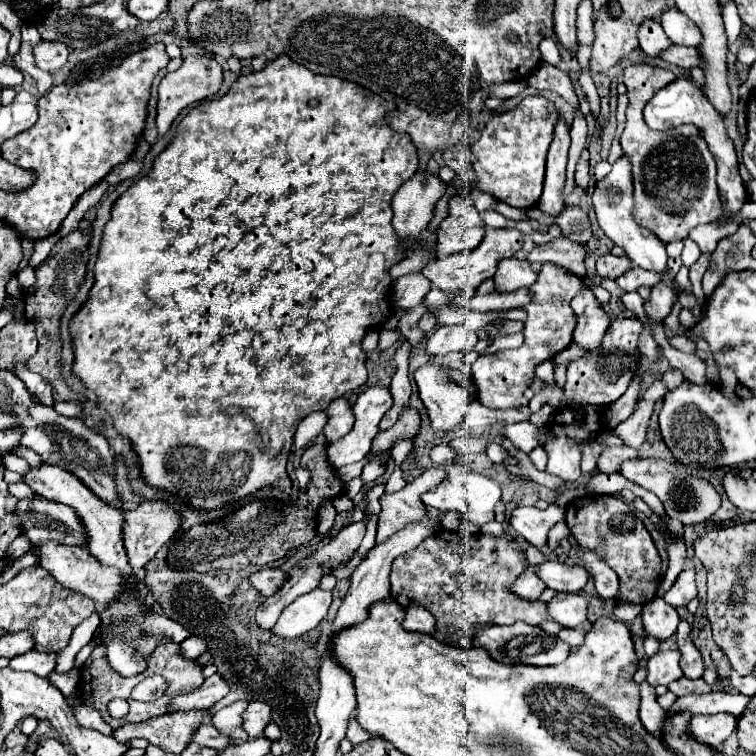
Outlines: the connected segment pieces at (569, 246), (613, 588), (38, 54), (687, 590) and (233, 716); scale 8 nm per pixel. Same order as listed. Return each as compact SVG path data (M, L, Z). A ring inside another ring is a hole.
M558 238L544 246L536 246L528 254L528 262L554 262L572 270L572 274L576 276L584 276L586 254L588 254L586 246L576 246L574 242L568 242L568 238Z
M578 546L574 550L580 556L580 560L584 562L584 566L588 568L588 572L592 574L594 584L596 584L596 592L600 594L600 598L602 600L614 600L618 596L616 572L606 562L602 562L602 558L596 558L596 554L592 554L590 550L582 552Z
M38 42L34 46L34 60L40 70L56 72L68 60L68 48L62 42Z
M684 570L676 582L672 584L672 588L664 594L664 600L668 604L672 604L674 608L680 608L680 606L686 606L692 598L696 598L696 582L694 582L694 570Z
M238 700L238 702L234 702L234 704L230 704L230 706L222 708L222 710L218 710L210 720L212 720L212 724L220 732L230 734L230 738L234 740L234 744L246 742L248 734L246 734L244 726L242 726L242 714L244 714L246 708L248 708L248 700Z

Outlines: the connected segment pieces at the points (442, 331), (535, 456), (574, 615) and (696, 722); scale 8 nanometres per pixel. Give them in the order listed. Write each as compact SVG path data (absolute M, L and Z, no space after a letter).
M466 324L440 326L430 338L426 352L430 356L445 355L450 352L472 351L478 342L478 332L470 330Z
M538 445L530 454L530 459L532 464L538 468L540 471L544 471L547 465L547 454L543 448L543 446Z
M558 592L550 602L548 610L554 622L562 624L564 628L578 628L588 614L588 600L580 594L564 594Z
M710 714L710 716L694 716L690 720L690 732L696 740L718 748L732 732L736 732L738 718L732 714Z

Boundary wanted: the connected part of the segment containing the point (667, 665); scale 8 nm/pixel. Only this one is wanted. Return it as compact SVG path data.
M668 650L668 652L658 652L648 660L648 678L646 682L650 686L664 684L668 686L670 682L682 678L682 668L680 668L680 652L678 650Z

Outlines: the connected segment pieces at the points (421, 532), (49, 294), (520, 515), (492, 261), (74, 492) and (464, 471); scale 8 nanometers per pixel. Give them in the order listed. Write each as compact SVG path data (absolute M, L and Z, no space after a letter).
M428 522L428 526L408 526L408 530L400 530L400 534L394 534L388 542L382 542L380 546L374 546L368 556L362 560L362 564L354 570L352 578L350 578L350 590L342 602L342 606L338 608L338 614L332 622L332 636L336 636L340 630L344 628L350 628L350 626L356 626L360 622L364 622L368 618L368 608L374 604L374 602L380 602L384 598L390 596L390 564L396 556L404 554L404 552L410 552L414 550L416 546L420 546L420 542L424 538L432 536L432 524Z
M92 222L90 226L72 232L66 238L60 238L60 242L52 248L52 254L36 268L36 284L30 288L30 294L24 294L26 300L26 320L32 320L40 338L40 350L26 362L26 366L32 372L38 372L40 376L44 376L48 382L52 382L54 388L54 398L56 402L64 402L64 400L74 400L74 402L84 402L86 398L78 392L74 392L72 388L68 388L68 384L62 378L62 360L60 360L60 350L62 350L62 342L60 342L60 318L64 314L64 310L68 308L68 304L72 302L72 298L76 298L80 282L86 278L86 262L88 262L88 244L92 238Z
M550 504L546 510L538 510L534 506L532 508L518 506L512 510L510 526L520 536L524 536L532 546L544 548L548 542L550 528L556 522L564 520L564 514L566 514L566 510L562 506L556 506L556 504Z
M488 228L484 240L480 242L480 246L476 250L436 258L424 268L422 274L432 282L434 288L440 288L440 290L444 290L448 294L460 292L462 298L470 298L470 296L476 294L476 288L486 278L494 276L498 262L504 260L504 258L512 258L520 248L522 248L522 232L520 230L516 230L516 228Z
M44 464L40 468L32 468L26 476L24 476L26 484L30 488L34 488L40 496L66 504L70 508L74 508L82 522L84 528L88 530L88 550L94 558L98 558L100 562L104 562L104 566L116 566L118 570L124 570L124 574L132 574L132 568L128 566L126 560L126 550L124 550L124 542L122 542L122 528L124 528L124 516L120 510L108 506L106 502L102 502L88 486L84 486L72 472L60 468L60 466L50 466Z
M446 464L444 468L448 472L448 478L434 492L424 494L422 502L426 506L440 510L440 512L454 510L454 512L458 512L462 522L470 522L474 526L484 526L486 522L492 522L494 520L494 506L502 494L498 482L494 482L492 478L488 478L484 474L470 470L466 464Z

